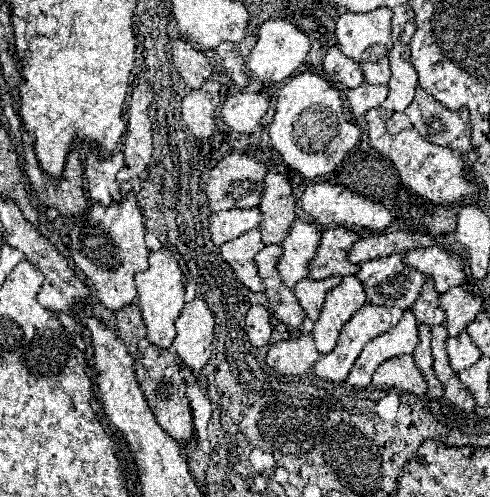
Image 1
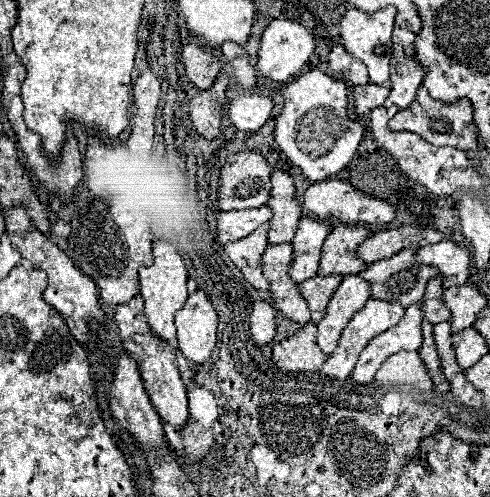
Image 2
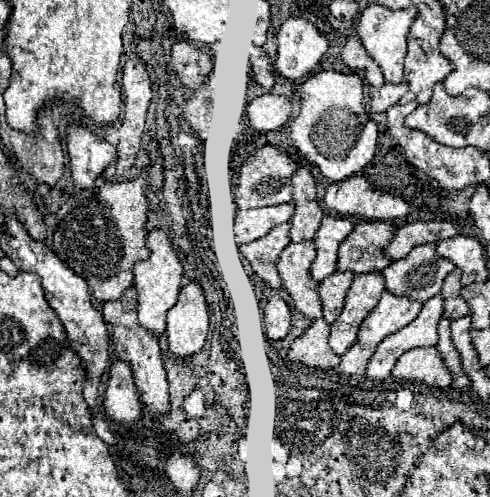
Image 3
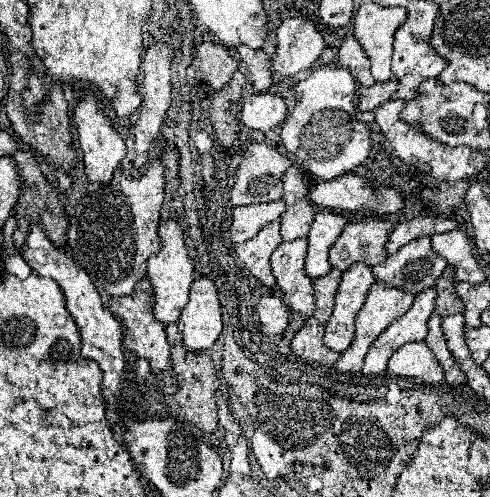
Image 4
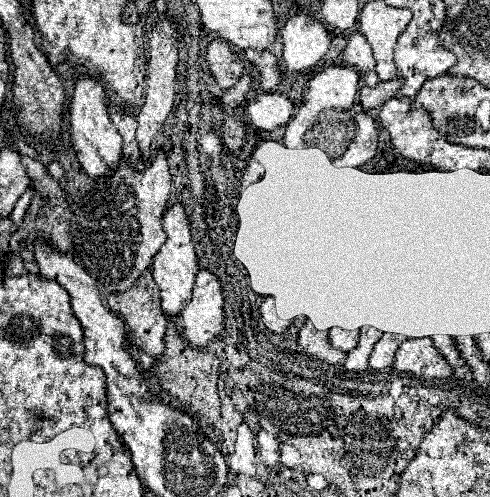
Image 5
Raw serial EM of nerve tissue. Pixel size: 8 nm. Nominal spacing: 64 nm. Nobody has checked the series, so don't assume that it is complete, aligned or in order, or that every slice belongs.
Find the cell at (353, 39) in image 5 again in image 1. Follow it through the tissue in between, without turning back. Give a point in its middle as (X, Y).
(341, 71)

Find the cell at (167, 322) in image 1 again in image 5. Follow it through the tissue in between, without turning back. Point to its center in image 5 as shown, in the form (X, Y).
(174, 267)

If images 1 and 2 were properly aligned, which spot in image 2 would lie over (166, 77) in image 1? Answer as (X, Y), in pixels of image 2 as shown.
(166, 77)

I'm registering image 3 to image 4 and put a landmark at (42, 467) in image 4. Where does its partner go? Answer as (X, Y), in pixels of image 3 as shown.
(30, 467)

